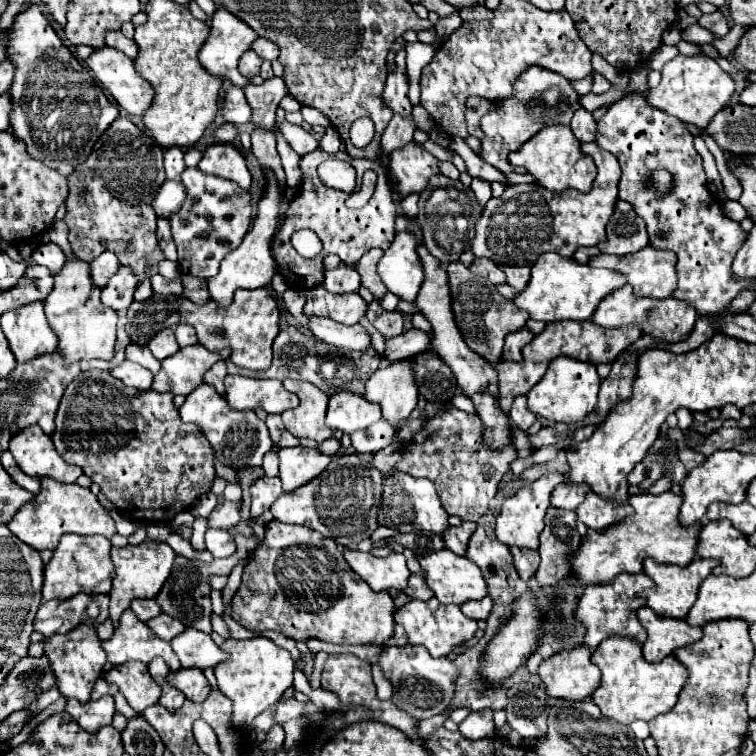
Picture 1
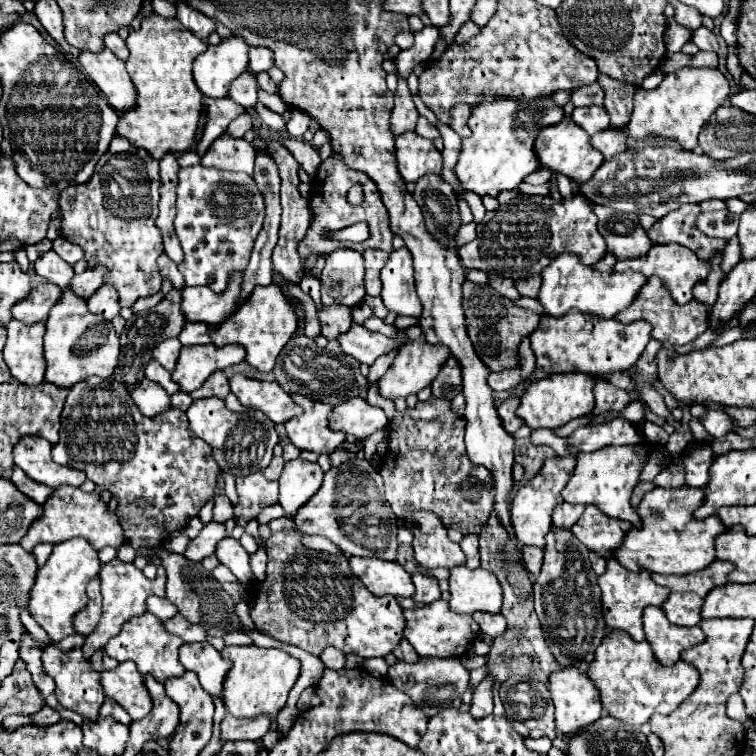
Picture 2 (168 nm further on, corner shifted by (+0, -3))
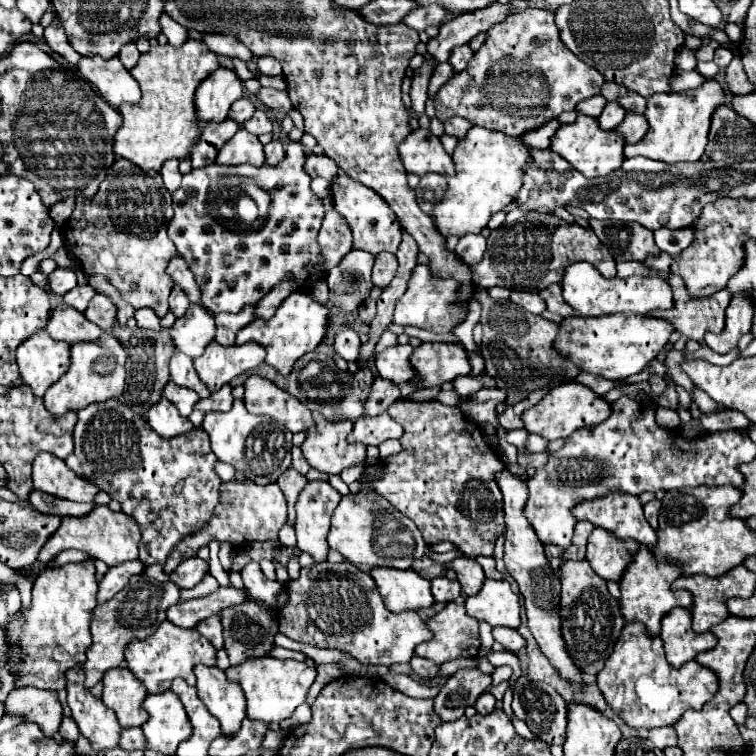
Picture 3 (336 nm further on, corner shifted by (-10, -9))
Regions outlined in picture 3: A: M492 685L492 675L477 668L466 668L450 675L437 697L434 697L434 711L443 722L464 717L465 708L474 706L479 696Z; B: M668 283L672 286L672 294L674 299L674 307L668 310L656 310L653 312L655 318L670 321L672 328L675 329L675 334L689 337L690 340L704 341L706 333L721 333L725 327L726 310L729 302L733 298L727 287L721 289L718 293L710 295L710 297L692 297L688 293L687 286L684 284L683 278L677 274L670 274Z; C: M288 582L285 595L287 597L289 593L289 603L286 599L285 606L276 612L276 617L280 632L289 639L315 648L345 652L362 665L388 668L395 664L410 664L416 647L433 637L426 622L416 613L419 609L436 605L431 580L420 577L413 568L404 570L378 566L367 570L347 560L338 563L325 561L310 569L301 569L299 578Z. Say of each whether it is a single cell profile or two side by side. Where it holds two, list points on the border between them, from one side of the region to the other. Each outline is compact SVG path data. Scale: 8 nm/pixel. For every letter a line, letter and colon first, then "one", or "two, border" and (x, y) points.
A: one
B: one
C: two, border (368, 569), (379, 596), (392, 612), (398, 613), (408, 609), (415, 612)

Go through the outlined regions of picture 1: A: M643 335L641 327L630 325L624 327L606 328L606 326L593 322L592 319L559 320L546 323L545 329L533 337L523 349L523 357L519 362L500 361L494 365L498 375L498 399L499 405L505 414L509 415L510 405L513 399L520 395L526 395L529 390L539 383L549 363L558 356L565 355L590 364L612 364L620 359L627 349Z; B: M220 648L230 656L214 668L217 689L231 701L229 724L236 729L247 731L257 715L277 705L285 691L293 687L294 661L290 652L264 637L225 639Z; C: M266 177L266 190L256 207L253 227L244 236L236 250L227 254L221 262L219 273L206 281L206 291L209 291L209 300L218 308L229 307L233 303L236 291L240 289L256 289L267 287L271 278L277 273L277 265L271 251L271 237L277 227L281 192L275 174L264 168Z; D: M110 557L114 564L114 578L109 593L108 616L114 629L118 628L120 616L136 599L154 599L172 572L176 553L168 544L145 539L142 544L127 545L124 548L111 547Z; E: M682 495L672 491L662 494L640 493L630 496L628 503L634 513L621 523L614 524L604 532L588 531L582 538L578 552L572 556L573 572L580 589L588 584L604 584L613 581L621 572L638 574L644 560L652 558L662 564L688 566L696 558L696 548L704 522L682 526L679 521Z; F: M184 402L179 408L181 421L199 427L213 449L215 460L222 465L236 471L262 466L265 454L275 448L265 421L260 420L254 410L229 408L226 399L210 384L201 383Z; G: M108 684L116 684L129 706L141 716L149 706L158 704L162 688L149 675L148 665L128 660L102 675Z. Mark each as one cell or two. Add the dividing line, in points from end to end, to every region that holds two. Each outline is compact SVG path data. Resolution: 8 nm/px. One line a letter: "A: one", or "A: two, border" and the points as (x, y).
A: one
B: one
C: one
D: one
E: one
F: one
G: one

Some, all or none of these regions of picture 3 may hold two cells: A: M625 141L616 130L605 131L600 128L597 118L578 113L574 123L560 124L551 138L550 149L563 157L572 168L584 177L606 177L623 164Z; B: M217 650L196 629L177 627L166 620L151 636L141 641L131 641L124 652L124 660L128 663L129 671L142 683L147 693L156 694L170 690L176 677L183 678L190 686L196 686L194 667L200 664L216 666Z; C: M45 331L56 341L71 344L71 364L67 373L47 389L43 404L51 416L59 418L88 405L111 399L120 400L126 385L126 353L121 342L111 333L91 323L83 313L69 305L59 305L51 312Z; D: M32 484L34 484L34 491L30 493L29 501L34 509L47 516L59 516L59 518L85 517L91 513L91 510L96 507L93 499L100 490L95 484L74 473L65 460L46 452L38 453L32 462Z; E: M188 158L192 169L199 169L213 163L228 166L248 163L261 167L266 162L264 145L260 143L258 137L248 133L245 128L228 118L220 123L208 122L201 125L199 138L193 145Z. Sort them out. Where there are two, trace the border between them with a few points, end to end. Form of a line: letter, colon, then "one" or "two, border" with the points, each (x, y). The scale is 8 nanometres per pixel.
A: one
B: one
C: two, border (104, 332), (95, 341), (80, 341), (71, 344)
D: two, border (34, 490), (46, 492), (60, 499), (92, 502)
E: two, border (241, 127), (219, 149), (215, 158), (216, 162)

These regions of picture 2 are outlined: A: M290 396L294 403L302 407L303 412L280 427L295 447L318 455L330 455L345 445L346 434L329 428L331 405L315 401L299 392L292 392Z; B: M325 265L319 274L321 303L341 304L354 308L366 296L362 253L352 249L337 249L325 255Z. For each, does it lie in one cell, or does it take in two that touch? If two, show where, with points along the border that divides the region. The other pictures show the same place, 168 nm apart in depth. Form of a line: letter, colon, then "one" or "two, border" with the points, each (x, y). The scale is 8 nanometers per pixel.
A: one
B: one

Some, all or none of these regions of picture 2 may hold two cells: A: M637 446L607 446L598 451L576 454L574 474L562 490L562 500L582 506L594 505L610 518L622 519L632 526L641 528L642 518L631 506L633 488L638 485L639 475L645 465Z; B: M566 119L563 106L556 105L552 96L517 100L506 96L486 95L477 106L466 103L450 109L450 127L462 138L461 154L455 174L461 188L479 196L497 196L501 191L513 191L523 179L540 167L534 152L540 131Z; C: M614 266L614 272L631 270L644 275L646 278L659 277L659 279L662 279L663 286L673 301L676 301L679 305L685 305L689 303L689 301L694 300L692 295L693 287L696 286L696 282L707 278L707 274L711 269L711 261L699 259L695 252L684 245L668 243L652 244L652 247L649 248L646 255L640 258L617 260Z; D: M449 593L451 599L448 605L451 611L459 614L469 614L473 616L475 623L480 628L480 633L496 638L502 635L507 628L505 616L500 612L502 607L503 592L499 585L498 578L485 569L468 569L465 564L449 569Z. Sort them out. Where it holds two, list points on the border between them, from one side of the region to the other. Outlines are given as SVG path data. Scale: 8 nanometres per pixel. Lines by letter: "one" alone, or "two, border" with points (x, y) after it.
A: one
B: two, border (473, 107), (466, 121), (469, 135), (462, 138)
C: one
D: two, border (500, 612), (489, 613), (477, 610), (472, 614)

